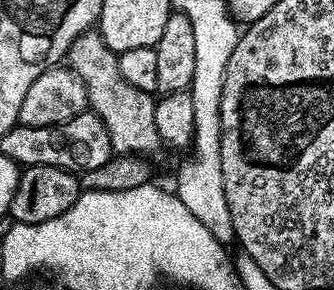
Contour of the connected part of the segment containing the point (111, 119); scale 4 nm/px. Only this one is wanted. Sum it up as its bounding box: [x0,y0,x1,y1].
[66,30,162,154]

